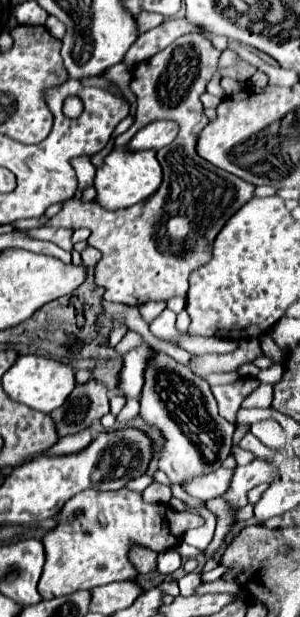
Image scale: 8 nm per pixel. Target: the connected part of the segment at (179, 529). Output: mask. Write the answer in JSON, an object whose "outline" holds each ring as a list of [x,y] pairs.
{"outline":[[[120,489],[120,491],[82,491],[74,495],[56,515],[56,527],[48,531],[42,539],[46,549],[46,565],[44,573],[38,583],[38,593],[44,599],[54,599],[60,595],[68,595],[78,589],[94,589],[98,585],[106,585],[112,581],[126,581],[134,579],[138,575],[136,567],[128,559],[128,551],[132,543],[140,543],[146,549],[152,551],[164,551],[180,545],[182,535],[192,529],[200,527],[204,519],[198,513],[178,513],[166,503],[146,503],[142,499],[142,493]]]}

